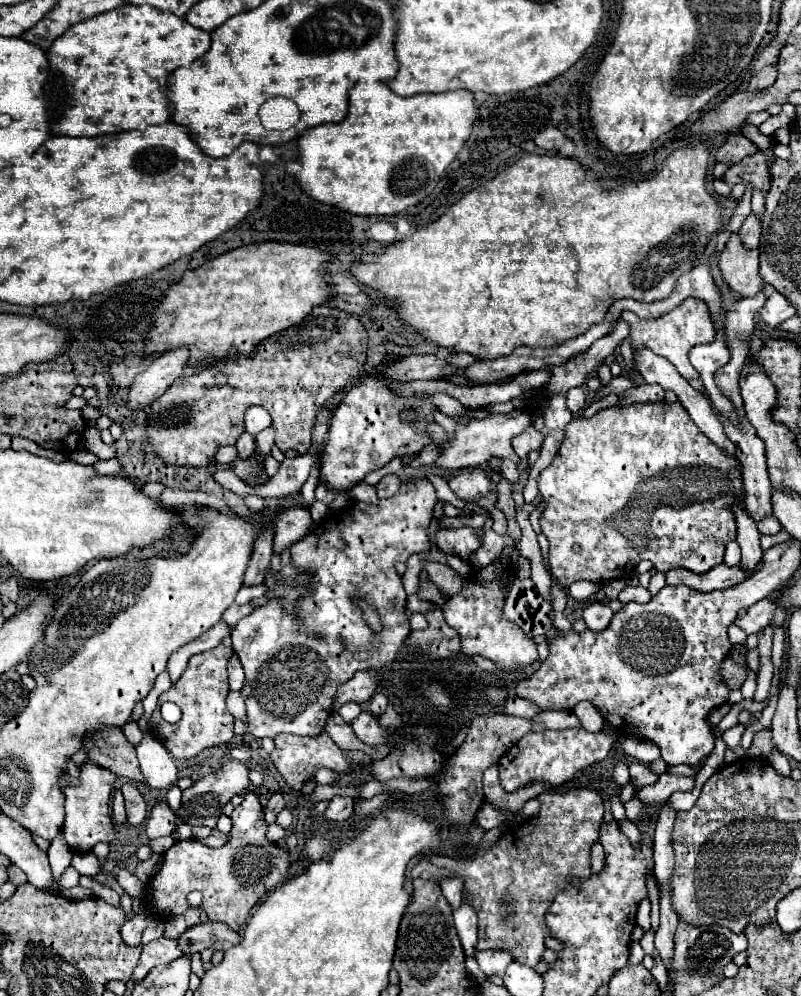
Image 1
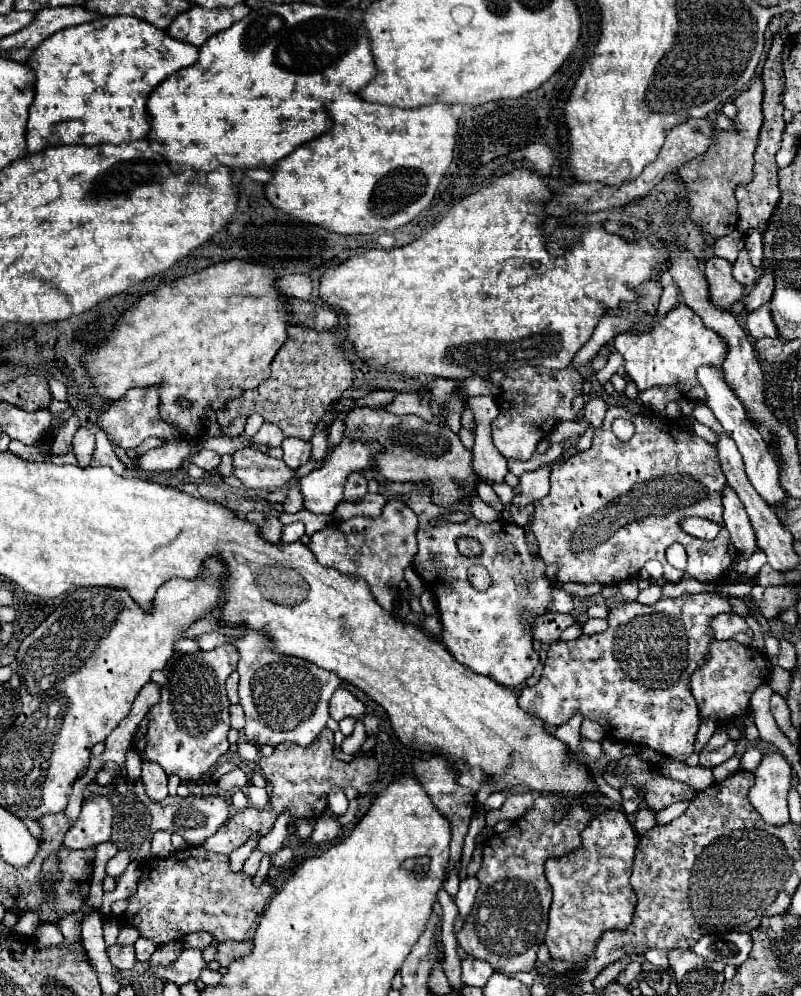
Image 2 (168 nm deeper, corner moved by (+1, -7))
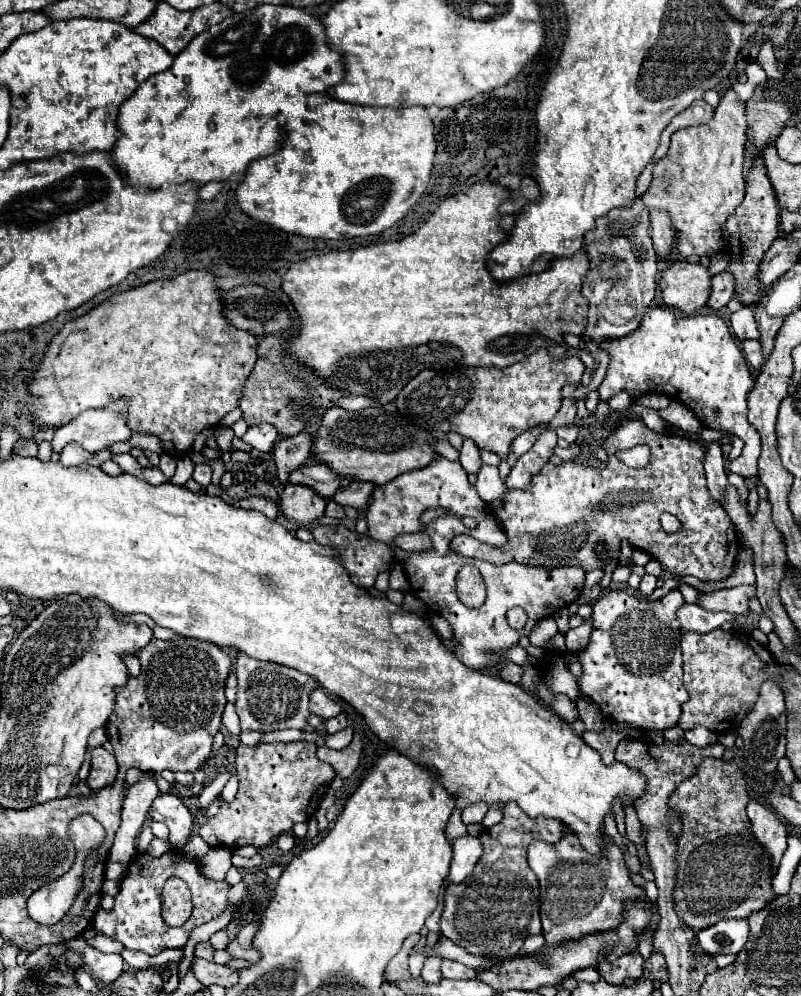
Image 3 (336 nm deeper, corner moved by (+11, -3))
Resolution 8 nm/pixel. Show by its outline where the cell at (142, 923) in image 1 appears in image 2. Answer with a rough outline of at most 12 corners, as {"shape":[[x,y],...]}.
{"shape":[[133,945],[107,947],[109,961],[119,971],[135,965]]}

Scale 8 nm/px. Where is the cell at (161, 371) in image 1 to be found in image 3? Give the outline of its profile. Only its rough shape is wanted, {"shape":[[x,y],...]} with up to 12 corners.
{"shape":[[129,399],[79,413],[55,431],[53,451],[89,453],[129,441]]}

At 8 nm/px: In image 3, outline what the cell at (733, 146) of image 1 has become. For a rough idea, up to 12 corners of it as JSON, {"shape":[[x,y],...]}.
{"shape":[[745,103],[671,135],[641,195],[681,255],[727,249],[745,195]]}

